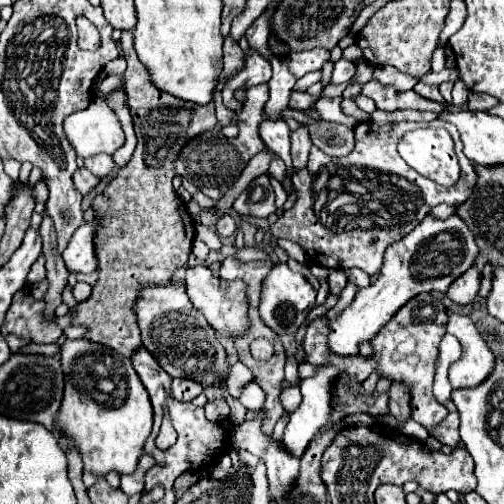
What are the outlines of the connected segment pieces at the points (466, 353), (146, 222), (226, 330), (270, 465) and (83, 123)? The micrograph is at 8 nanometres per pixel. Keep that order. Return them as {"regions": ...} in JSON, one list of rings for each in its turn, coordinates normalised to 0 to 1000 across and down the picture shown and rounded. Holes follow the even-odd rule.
{"regions":[[[[891,619],[887,659],[899,663],[915,687],[919,702],[891,726],[891,754],[899,770],[938,770],[954,762],[978,730],[978,698],[970,694],[946,643],[911,619]]],[[[244,60],[236,83],[252,123],[244,151],[248,187],[276,282],[264,313],[208,369],[204,385],[185,397],[188,429],[200,437],[188,476],[196,552],[185,567],[185,583],[141,615],[153,619],[145,643],[173,647],[173,671],[181,679],[216,687],[244,706],[260,706],[280,683],[280,655],[268,623],[280,571],[335,563],[339,548],[371,524],[387,472],[383,437],[375,437],[375,421],[339,365],[347,353],[347,317],[375,278],[399,262],[423,258],[431,234],[427,198],[395,210],[315,183],[300,167],[296,143],[268,101],[260,60]]],[[[375,528],[367,536],[367,571],[375,583],[375,595],[383,607],[411,631],[411,639],[435,655],[446,667],[470,667],[482,663],[494,647],[490,635],[490,591],[486,591],[486,563],[478,556],[442,556],[423,548],[423,540],[411,528]],[[482,587],[482,595],[478,595]]],[[[526,810],[510,813],[510,825],[502,833],[490,833],[458,849],[454,877],[466,889],[494,893],[498,901],[514,905],[514,913],[526,917],[538,980],[550,992],[562,992],[569,968],[585,956],[585,944],[593,940],[593,913],[577,905],[577,897],[569,897],[558,873],[546,873],[542,861],[522,857],[526,829],[530,829]]],[[[188,194],[173,218],[129,234],[125,254],[141,294],[165,317],[188,306],[224,306],[248,286],[240,246],[204,194]]]]}

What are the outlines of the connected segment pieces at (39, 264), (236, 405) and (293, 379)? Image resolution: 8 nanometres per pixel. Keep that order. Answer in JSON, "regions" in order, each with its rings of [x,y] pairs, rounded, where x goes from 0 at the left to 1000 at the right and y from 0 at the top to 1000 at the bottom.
{"regions":[[[[85,508],[73,512],[73,520],[62,528],[62,540],[58,540],[54,552],[58,552],[62,563],[73,563],[73,560],[89,556],[89,516],[85,516]]],[[[438,758],[438,766],[442,766],[442,788],[458,812],[456,829],[466,841],[480,839],[490,819],[488,810],[474,798],[472,792],[458,788],[446,764],[446,758]]],[[[569,714],[569,726],[565,726],[565,754],[577,762],[577,766],[593,766],[593,742],[589,742],[589,714]]]]}

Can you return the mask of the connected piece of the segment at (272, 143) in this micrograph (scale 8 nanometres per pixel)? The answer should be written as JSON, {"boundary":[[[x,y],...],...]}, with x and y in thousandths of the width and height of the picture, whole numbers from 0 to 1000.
{"boundary":[[[522,238],[514,246],[514,266],[518,266],[518,278],[526,282],[526,290],[538,294],[569,325],[569,361],[562,369],[573,381],[573,349],[577,349],[577,333],[581,333],[577,329],[577,310],[573,310],[573,294],[577,294],[577,282],[573,282],[577,258],[573,258],[573,250],[565,242]]]}

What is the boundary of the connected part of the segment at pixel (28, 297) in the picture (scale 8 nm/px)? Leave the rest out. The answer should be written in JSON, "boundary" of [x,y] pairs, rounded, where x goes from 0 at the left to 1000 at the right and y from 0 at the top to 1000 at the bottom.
{"boundary":[[[54,571],[30,579],[26,603],[6,643],[6,667],[26,687],[26,698],[62,679],[97,683],[125,667],[113,635],[93,635],[89,611],[89,595],[69,595]]]}

